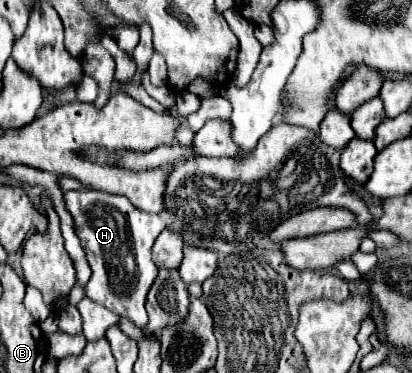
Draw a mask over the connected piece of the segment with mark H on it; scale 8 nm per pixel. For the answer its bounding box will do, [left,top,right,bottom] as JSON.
[65,190,165,330]

